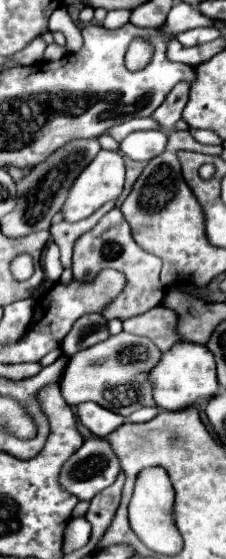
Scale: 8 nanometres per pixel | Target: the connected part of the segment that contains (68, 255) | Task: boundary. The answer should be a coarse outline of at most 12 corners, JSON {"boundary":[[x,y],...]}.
{"boundary":[[106,202],[86,220],[52,224],[52,240],[60,246],[62,266],[72,264],[72,246],[114,202]]}

